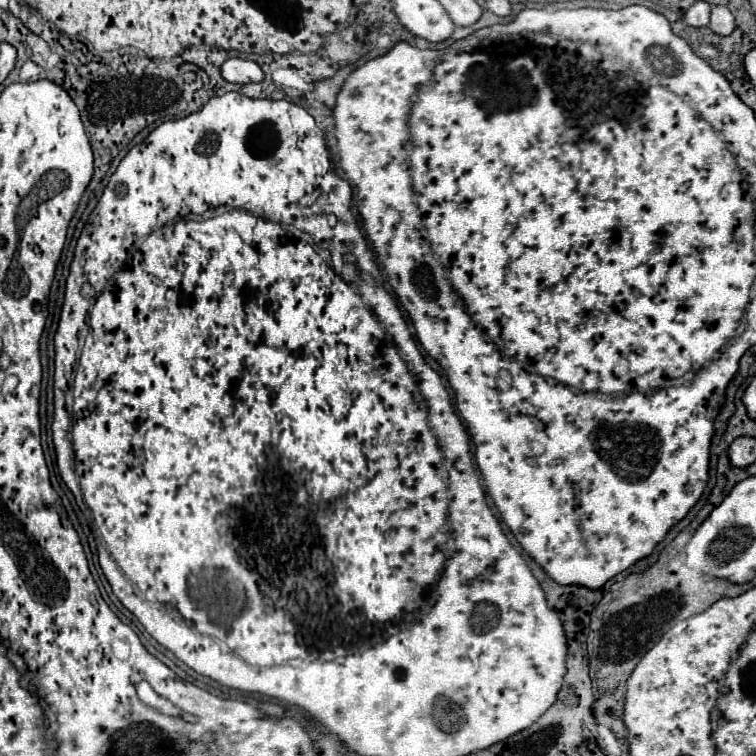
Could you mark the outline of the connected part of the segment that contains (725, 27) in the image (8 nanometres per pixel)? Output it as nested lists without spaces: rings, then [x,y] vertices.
[[[713,7],[711,9],[711,25],[717,35],[731,35],[735,29],[735,17],[727,7]]]

